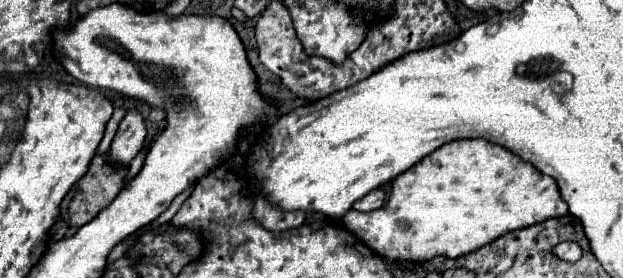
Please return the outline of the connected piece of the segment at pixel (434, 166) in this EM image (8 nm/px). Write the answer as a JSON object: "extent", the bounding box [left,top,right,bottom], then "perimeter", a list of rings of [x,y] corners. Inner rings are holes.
{"extent":[344,139,568,261],"perimeter":[[[466,139],[446,143],[432,151],[432,155],[426,155],[420,163],[404,171],[404,175],[392,179],[390,197],[382,209],[372,213],[350,211],[344,217],[344,225],[372,251],[386,259],[426,261],[436,255],[446,255],[450,259],[468,255],[492,243],[492,239],[506,235],[508,231],[518,231],[552,217],[562,217],[566,213],[568,207],[562,201],[558,185],[552,177],[542,175],[536,167],[500,145],[494,145],[486,139]]]}

